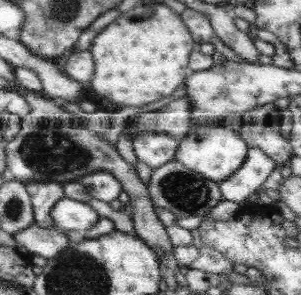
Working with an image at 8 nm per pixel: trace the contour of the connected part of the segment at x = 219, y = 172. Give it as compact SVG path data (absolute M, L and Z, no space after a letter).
M229 123L215 127L198 127L191 133L179 138L174 159L183 166L220 183L222 180L229 179L242 164L246 162L249 145L242 139L237 131L233 131Z

